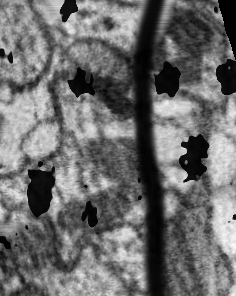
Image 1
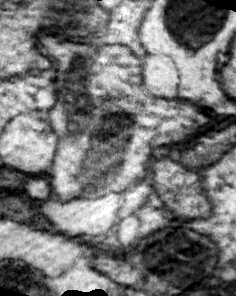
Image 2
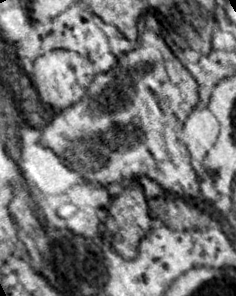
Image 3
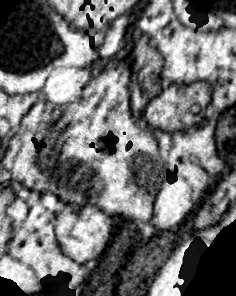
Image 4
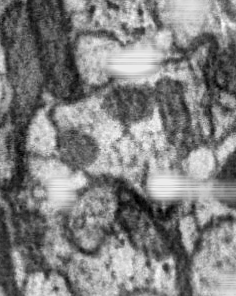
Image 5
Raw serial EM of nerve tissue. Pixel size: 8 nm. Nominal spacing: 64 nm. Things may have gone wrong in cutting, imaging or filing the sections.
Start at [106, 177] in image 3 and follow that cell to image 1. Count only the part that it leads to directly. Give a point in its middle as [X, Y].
[121, 165]

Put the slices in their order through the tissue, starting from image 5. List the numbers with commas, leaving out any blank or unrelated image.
5, 4, 3, 2, 1

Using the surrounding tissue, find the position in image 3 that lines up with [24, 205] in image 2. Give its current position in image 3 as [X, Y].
[13, 117]

